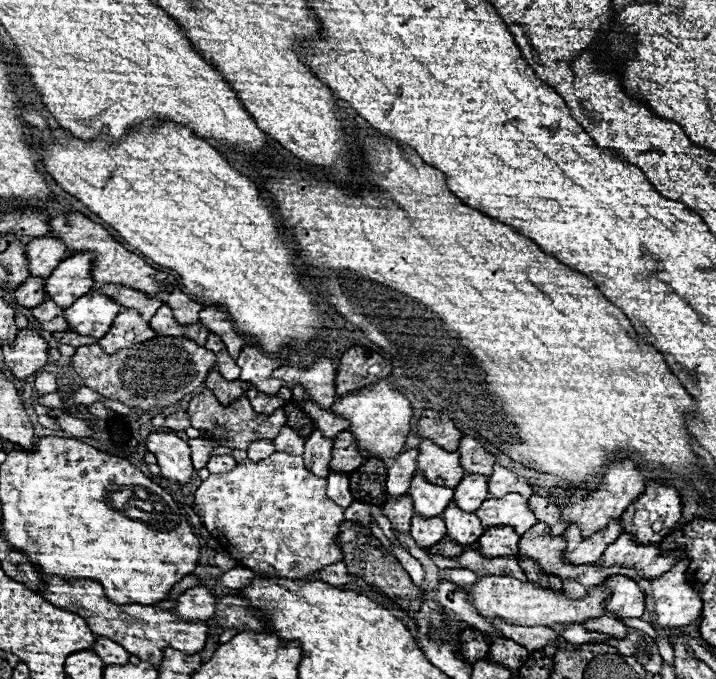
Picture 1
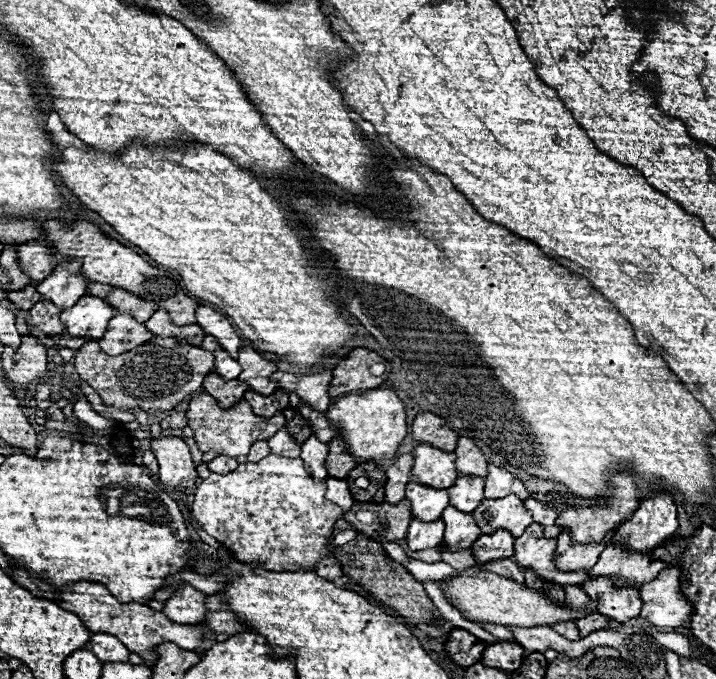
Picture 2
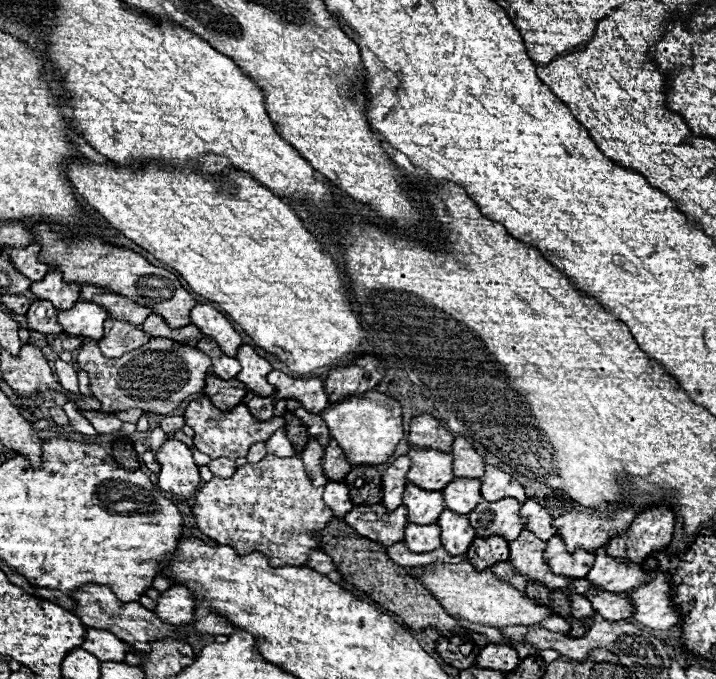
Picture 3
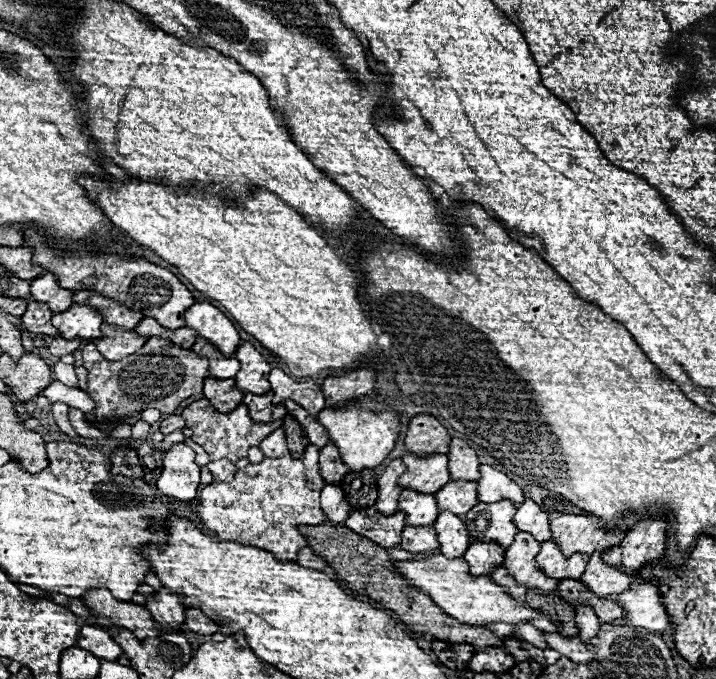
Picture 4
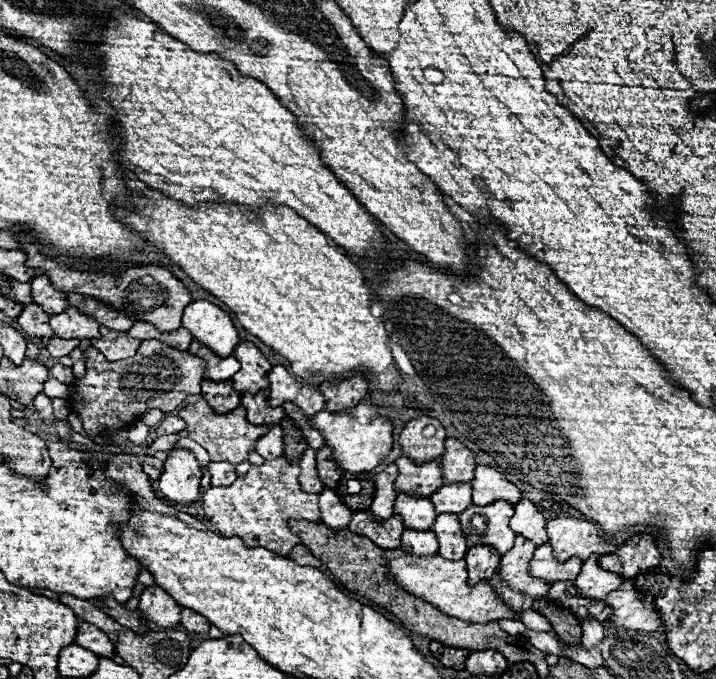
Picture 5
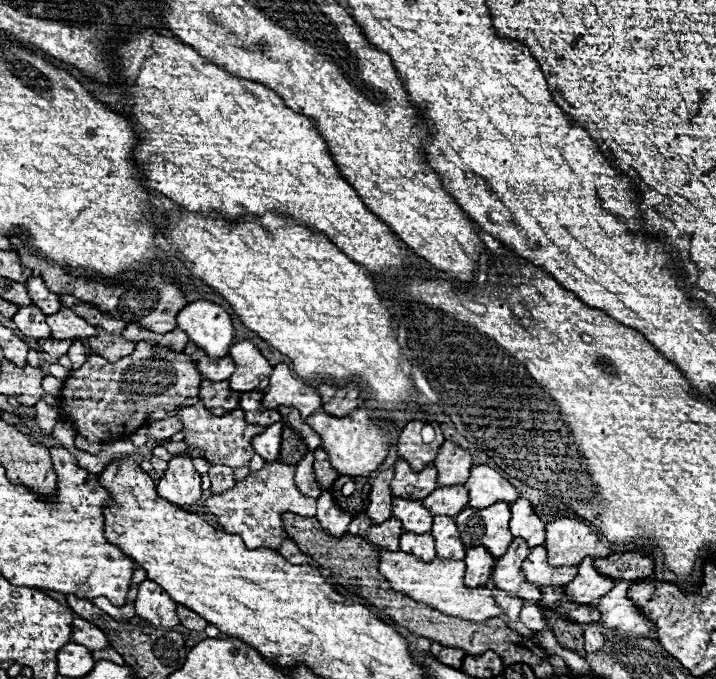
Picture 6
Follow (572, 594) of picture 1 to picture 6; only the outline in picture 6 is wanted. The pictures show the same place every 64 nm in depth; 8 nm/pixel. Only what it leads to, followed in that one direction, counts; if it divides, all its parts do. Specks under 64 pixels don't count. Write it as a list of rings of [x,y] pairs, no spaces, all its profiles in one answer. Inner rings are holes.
[[[586,624],[584,626],[584,650],[598,652],[604,646],[604,636],[600,624]]]

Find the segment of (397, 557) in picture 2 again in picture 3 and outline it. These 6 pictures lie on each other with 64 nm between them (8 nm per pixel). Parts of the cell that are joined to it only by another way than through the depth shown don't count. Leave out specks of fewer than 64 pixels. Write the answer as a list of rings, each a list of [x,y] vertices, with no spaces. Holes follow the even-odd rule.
[[[398,542],[386,547],[389,557],[400,566],[416,566],[420,564],[429,564],[436,560],[448,560],[448,562],[464,562],[466,554],[452,556],[444,548],[438,548],[432,552],[413,553],[402,542]]]

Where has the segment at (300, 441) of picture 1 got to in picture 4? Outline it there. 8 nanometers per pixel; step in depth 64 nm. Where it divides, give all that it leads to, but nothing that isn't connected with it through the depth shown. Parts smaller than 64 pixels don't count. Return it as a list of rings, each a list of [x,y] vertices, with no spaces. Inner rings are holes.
[[[278,428],[274,430],[270,436],[266,436],[260,442],[260,450],[268,456],[268,458],[280,458],[280,456],[288,456],[288,446],[286,446],[286,436],[284,430]]]

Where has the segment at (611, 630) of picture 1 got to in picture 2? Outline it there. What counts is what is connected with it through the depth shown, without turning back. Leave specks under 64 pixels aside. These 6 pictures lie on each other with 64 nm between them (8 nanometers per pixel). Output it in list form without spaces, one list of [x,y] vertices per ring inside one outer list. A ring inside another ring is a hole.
[[[590,614],[588,618],[576,620],[575,623],[582,636],[588,636],[590,632],[596,632],[596,630],[608,630],[608,628],[614,628],[614,626],[612,626],[612,620],[608,620],[606,616],[600,616],[600,614]]]

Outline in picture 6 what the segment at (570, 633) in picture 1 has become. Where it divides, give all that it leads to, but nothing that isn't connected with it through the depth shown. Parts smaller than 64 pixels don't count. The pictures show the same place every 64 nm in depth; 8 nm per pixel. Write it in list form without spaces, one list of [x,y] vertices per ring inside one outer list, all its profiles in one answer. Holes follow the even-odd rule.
[[[528,604],[528,606],[522,608],[522,612],[520,612],[520,622],[526,624],[532,632],[542,632],[542,630],[546,630],[546,618],[544,618],[544,614],[540,612],[540,608],[534,606],[534,604]]]

